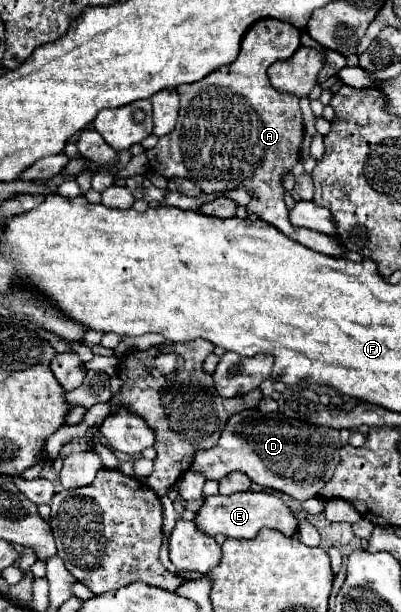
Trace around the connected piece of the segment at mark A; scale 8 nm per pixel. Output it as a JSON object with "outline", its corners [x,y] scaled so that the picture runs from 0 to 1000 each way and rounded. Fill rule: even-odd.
{"outline":[[[651,31],[621,44],[621,51],[606,60],[601,70],[601,87],[596,93],[556,109],[516,123],[511,129],[471,139],[446,139],[441,152],[451,158],[451,185],[441,194],[436,211],[397,224],[397,234],[382,243],[367,243],[362,253],[372,260],[372,276],[382,283],[397,283],[416,292],[426,289],[456,289],[476,292],[491,299],[511,315],[536,315],[536,312],[561,312],[561,309],[616,309],[626,315],[626,332],[616,335],[616,345],[641,351],[646,358],[686,368],[696,377],[706,377],[716,387],[736,391],[741,397],[805,413],[825,420],[855,420],[850,400],[791,377],[776,374],[751,374],[726,368],[721,361],[721,342],[706,328],[711,309],[706,309],[706,289],[731,276],[731,270],[746,263],[751,250],[751,234],[761,224],[761,204],[746,178],[746,158],[731,158],[731,152],[691,152],[681,139],[671,136],[666,126],[666,109],[681,100],[726,93],[741,77],[751,74],[746,67],[746,47],[736,47],[721,38],[686,34],[686,31]]]}

